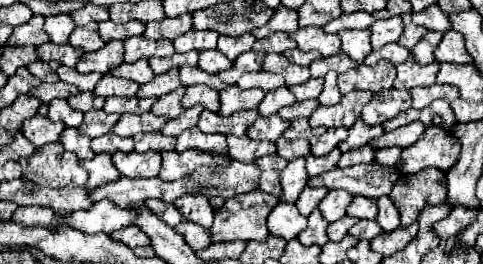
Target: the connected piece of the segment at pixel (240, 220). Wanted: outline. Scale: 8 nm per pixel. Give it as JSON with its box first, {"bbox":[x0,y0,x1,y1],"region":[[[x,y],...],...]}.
{"bbox":[209,192,279,242],"region":[[[247,192],[225,200],[225,206],[215,212],[215,222],[209,228],[213,242],[227,240],[257,240],[265,242],[269,236],[267,216],[279,198],[267,192]]]}

